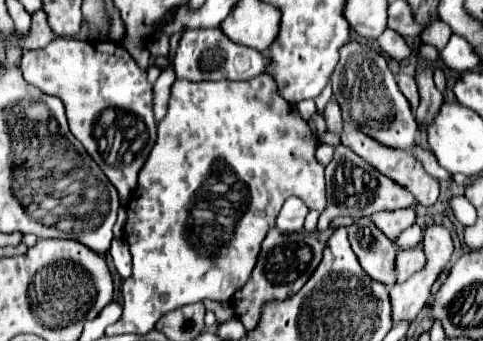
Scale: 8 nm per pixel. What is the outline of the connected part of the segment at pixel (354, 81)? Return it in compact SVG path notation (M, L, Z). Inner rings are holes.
M349 40L339 48L339 62L331 74L331 88L339 100L345 122L355 124L359 130L385 146L403 150L413 148L417 122L411 114L407 98L399 92L395 76L391 74L383 54L359 44L357 40Z

